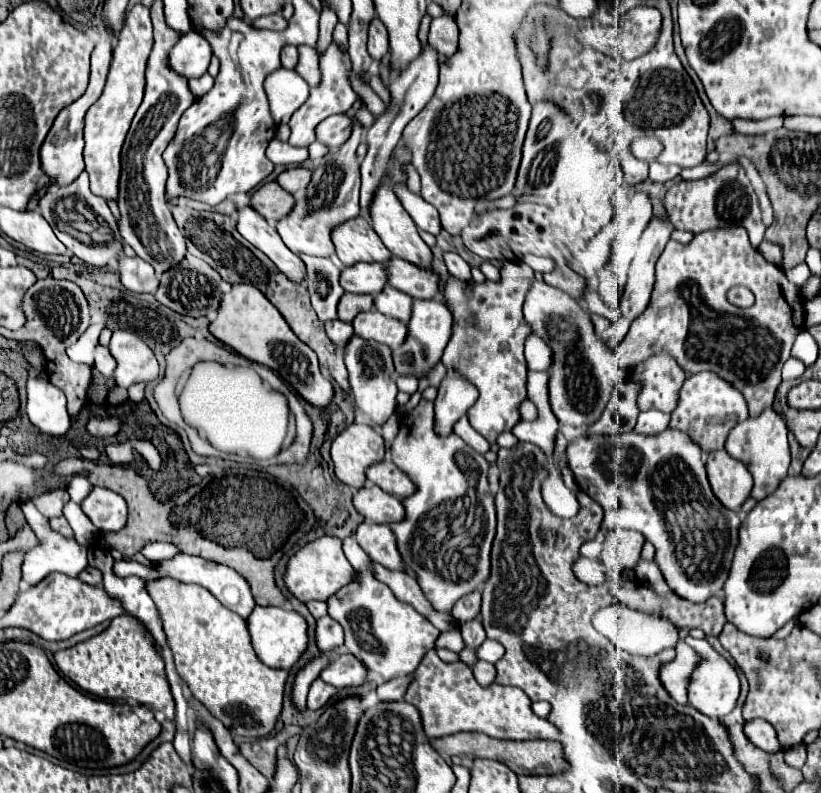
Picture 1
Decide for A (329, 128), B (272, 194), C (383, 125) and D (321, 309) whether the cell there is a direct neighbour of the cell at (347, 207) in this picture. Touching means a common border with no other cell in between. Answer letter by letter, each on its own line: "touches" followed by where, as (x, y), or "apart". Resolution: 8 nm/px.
A: touches (347, 138)
B: touches (288, 211)
C: touches (359, 166)
D: touches (315, 256)

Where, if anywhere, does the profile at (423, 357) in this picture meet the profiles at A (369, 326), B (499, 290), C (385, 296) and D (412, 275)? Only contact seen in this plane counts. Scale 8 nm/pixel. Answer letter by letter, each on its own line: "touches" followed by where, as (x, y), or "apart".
A: touches (403, 340)
B: touches (451, 325)
C: touches (411, 312)
D: touches (424, 299)

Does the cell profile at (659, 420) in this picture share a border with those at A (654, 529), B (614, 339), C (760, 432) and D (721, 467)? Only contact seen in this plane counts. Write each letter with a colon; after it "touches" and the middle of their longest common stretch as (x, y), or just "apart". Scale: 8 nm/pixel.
A: touches (653, 434)
B: apart
C: apart
D: apart

